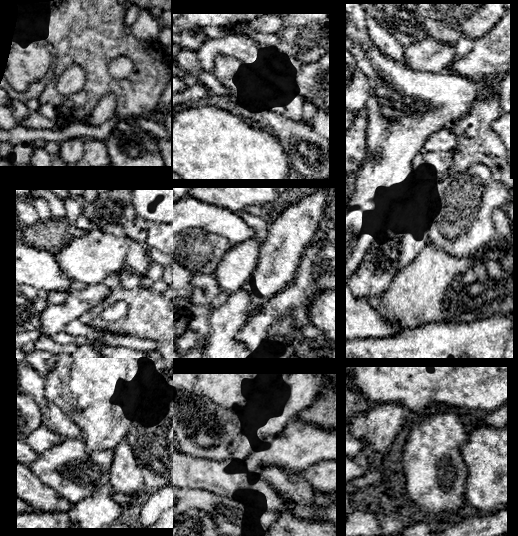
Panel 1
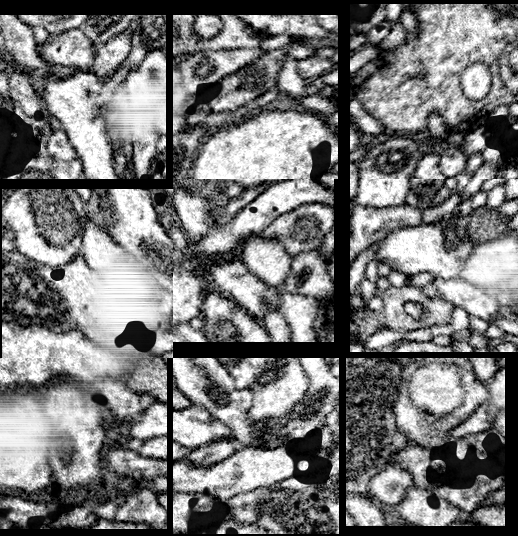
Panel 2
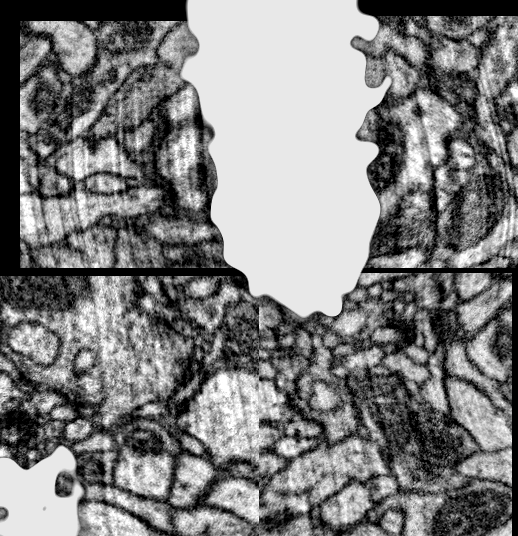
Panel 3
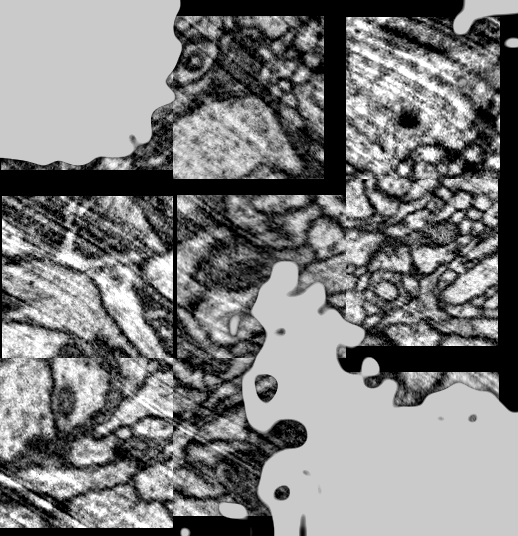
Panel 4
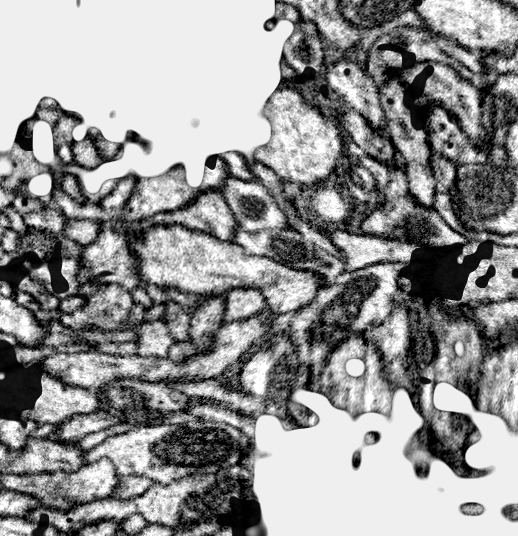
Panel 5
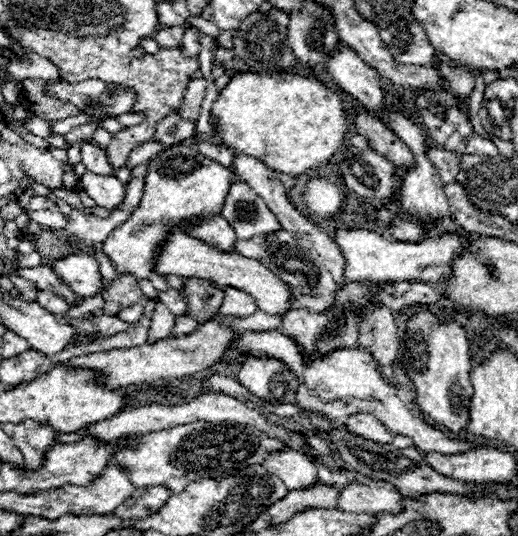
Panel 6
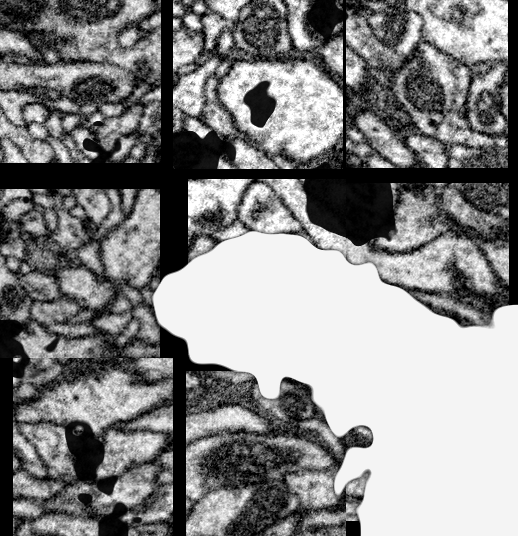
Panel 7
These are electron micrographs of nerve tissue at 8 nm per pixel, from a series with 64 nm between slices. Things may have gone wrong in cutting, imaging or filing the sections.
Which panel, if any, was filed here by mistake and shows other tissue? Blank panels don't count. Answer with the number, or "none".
none

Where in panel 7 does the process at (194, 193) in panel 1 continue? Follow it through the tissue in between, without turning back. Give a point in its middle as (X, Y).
(292, 108)

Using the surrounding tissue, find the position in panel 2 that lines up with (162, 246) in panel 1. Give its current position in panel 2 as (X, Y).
(383, 234)

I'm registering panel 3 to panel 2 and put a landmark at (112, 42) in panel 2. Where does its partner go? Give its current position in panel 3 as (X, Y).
(393, 43)

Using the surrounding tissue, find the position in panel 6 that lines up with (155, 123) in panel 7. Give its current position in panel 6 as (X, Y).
(167, 139)

